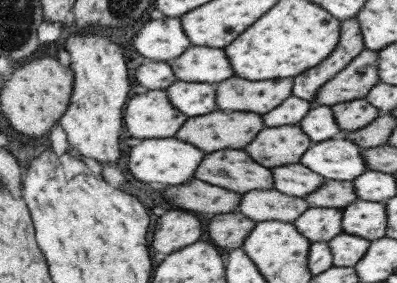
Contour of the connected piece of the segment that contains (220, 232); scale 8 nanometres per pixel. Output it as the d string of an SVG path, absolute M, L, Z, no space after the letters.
M234 212L218 214L208 220L206 234L216 246L238 248L240 244L244 243L242 240L246 238L246 234L250 232L252 226L254 226L254 222L246 220L242 214L234 214Z

